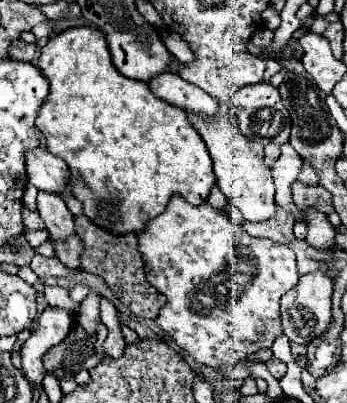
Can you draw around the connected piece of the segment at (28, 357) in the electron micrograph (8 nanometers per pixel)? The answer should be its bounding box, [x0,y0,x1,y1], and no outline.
[21,306,73,386]

